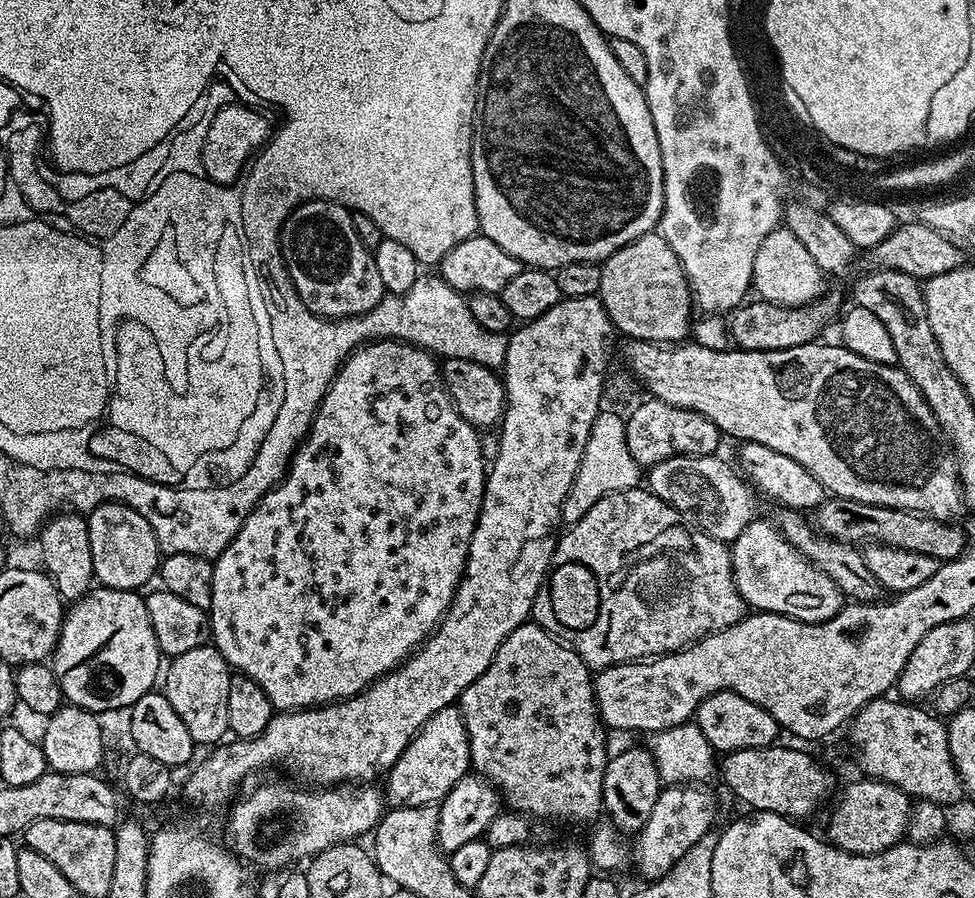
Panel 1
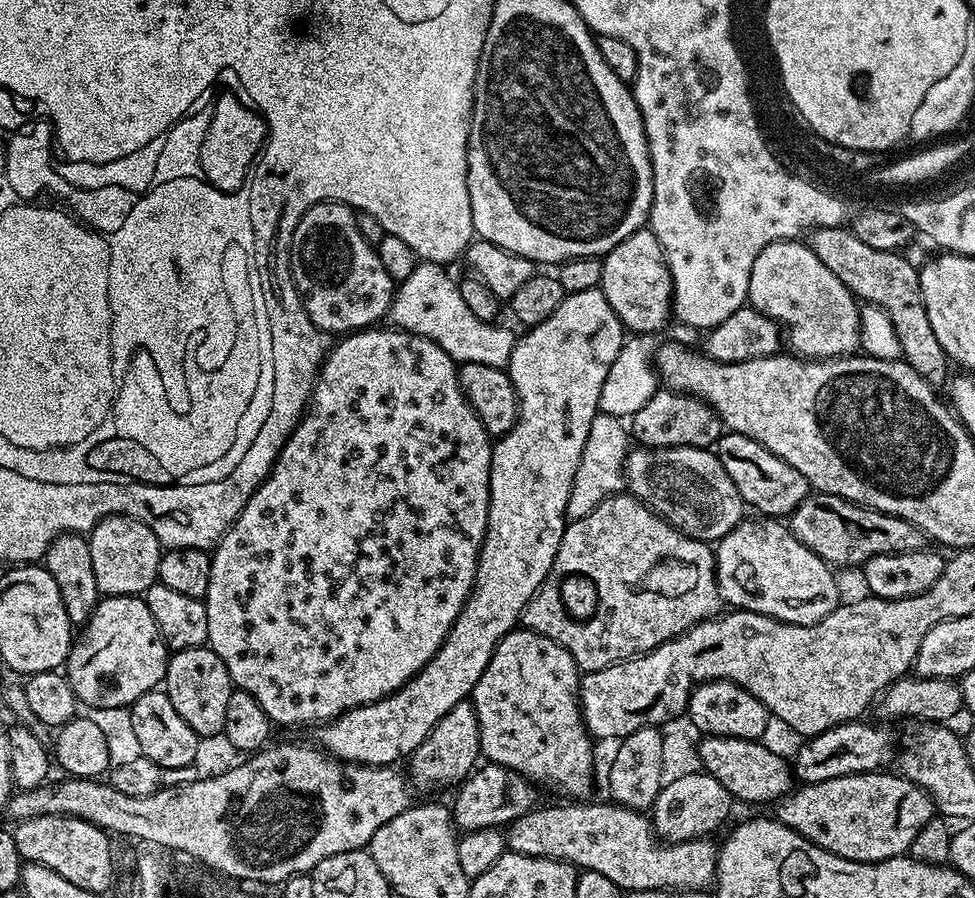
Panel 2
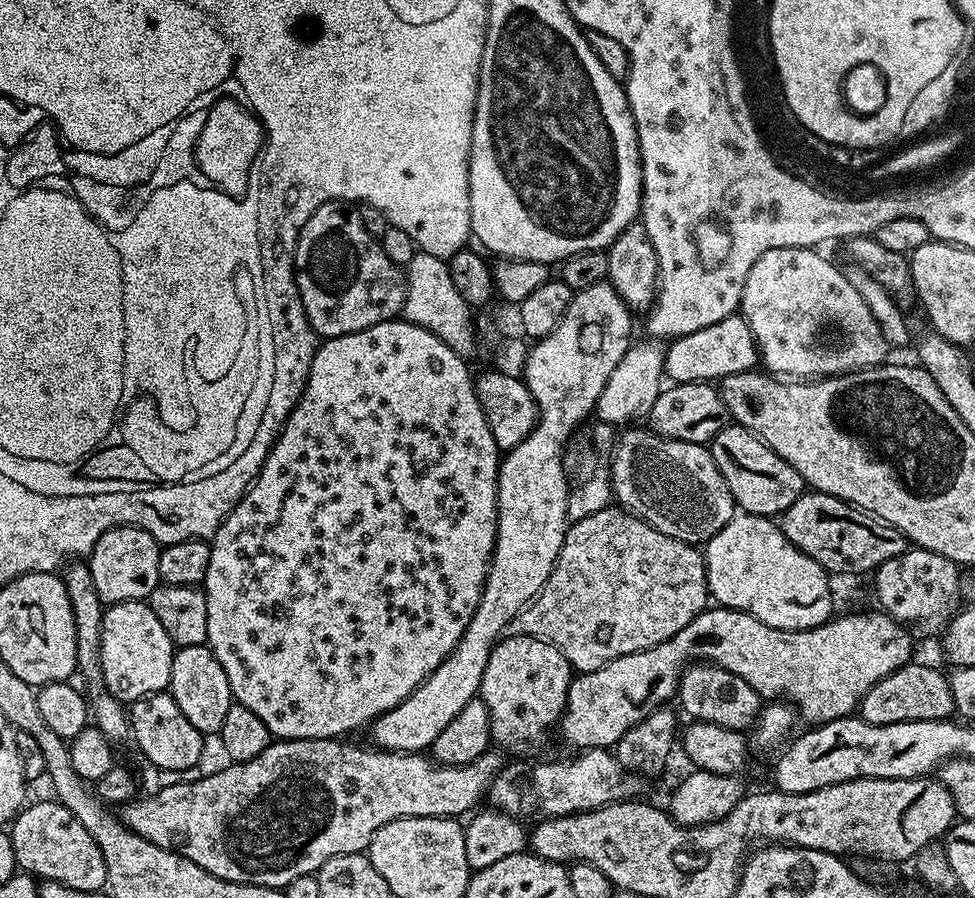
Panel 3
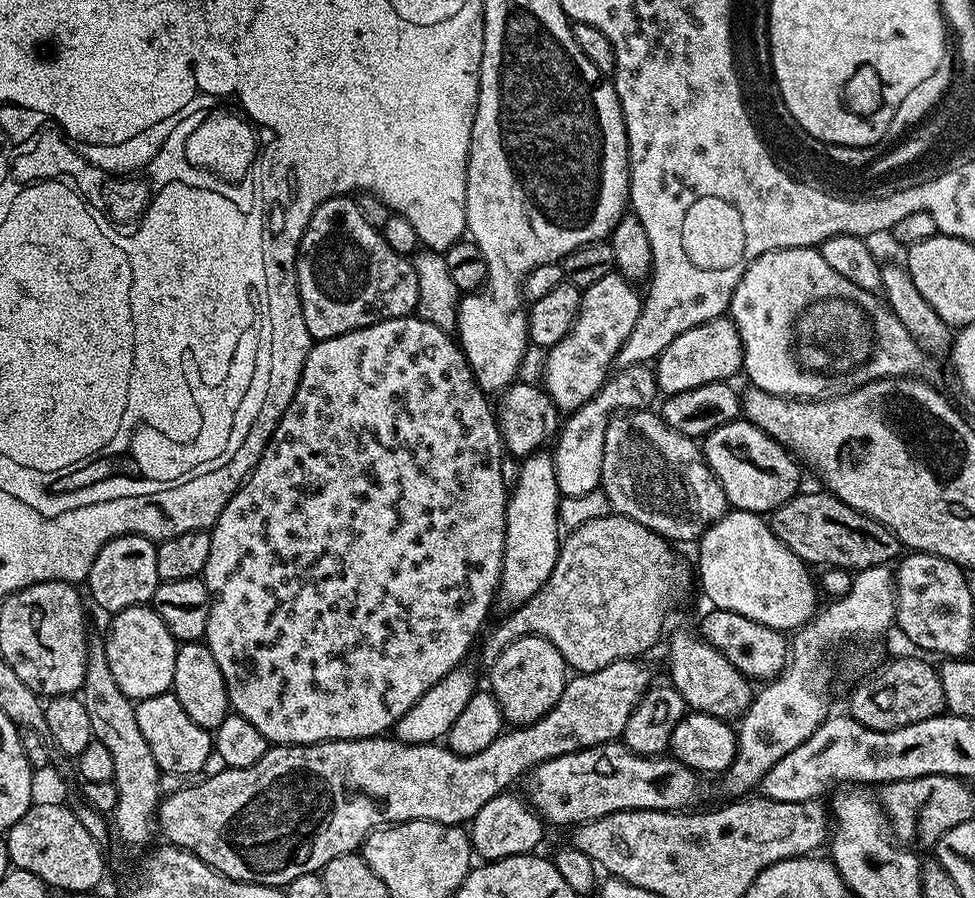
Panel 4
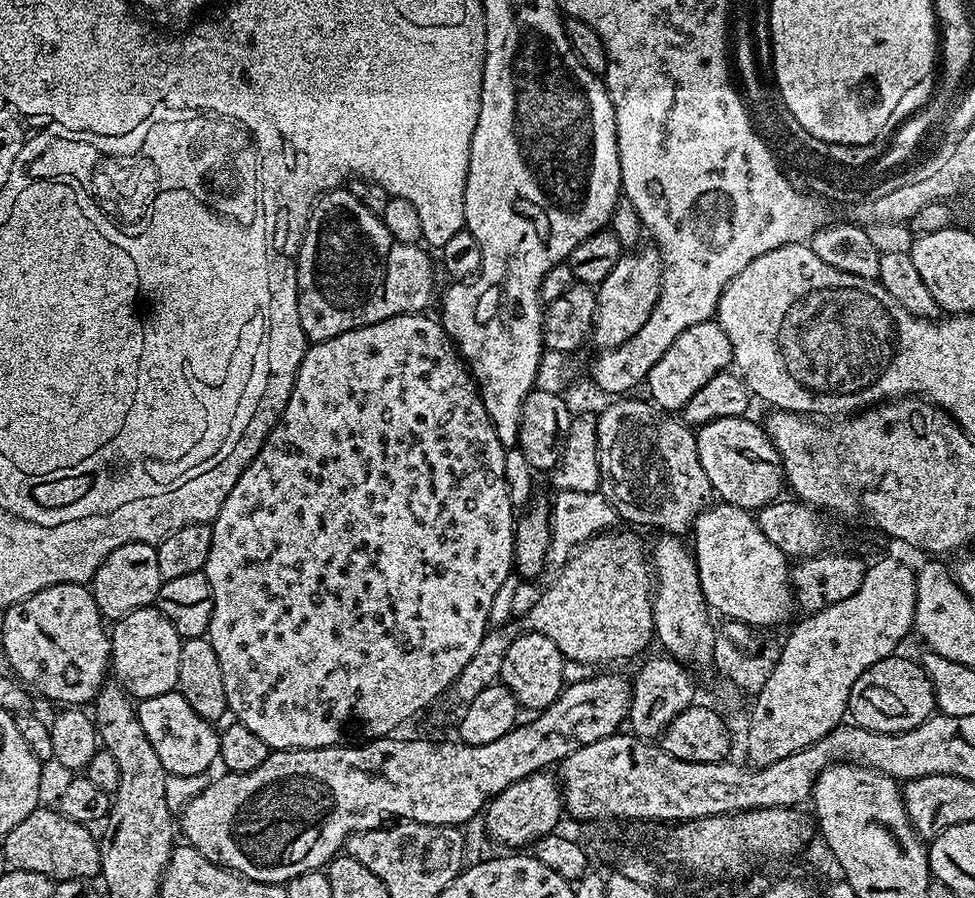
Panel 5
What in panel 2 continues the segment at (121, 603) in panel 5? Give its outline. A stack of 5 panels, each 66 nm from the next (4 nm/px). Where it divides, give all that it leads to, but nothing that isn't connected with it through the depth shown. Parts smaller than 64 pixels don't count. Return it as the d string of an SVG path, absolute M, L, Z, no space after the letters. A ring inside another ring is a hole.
M107 516L93 526L86 539L101 597L140 596L151 584L157 583L162 545L150 526L129 516Z

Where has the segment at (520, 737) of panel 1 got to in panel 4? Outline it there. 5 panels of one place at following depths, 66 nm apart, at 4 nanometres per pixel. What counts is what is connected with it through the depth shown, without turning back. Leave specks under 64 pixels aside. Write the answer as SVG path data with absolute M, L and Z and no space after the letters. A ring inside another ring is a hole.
M523 636L518 638L490 666L490 691L498 702L505 721L512 726L533 724L542 718L562 698L564 685L570 679L570 669L562 654L546 638Z

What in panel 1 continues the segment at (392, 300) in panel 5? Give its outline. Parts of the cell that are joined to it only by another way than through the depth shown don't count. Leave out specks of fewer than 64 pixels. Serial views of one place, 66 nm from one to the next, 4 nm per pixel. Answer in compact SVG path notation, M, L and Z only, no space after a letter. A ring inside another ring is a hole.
M307 200L288 215L280 229L280 254L296 293L310 311L325 320L364 315L386 296L372 252L356 233L352 219L353 213L343 204Z

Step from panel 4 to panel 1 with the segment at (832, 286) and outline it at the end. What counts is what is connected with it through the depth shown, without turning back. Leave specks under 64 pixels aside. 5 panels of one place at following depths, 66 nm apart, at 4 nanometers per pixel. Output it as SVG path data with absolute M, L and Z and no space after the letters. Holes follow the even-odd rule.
M781 226L766 238L762 238L762 246L758 246L758 254L754 258L752 271L752 288L755 295L770 304L785 306L803 306L812 303L821 295L820 279L822 273L819 266L810 258L810 253L802 247L802 242L794 238L794 234L786 226Z

